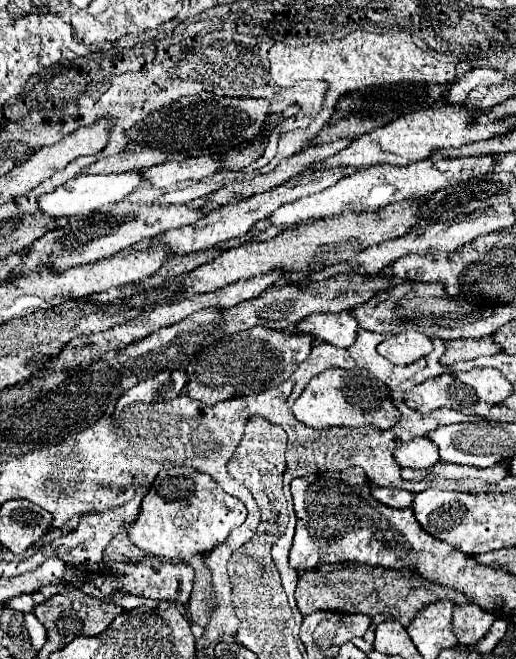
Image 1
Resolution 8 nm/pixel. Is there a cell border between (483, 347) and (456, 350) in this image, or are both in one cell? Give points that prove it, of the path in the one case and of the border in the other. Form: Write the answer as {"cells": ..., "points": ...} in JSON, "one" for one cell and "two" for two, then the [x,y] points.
{"cells":"one","points":[[459,352]]}

